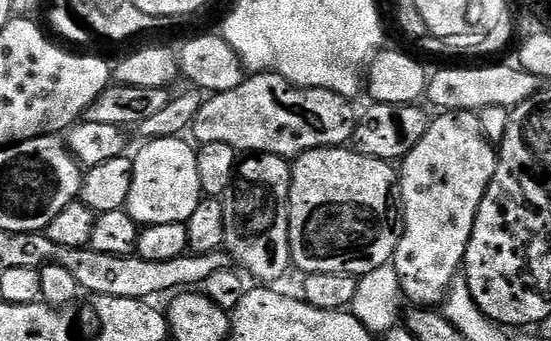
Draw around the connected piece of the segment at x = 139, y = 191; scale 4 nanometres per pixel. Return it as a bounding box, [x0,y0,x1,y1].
[127,137,204,227]

